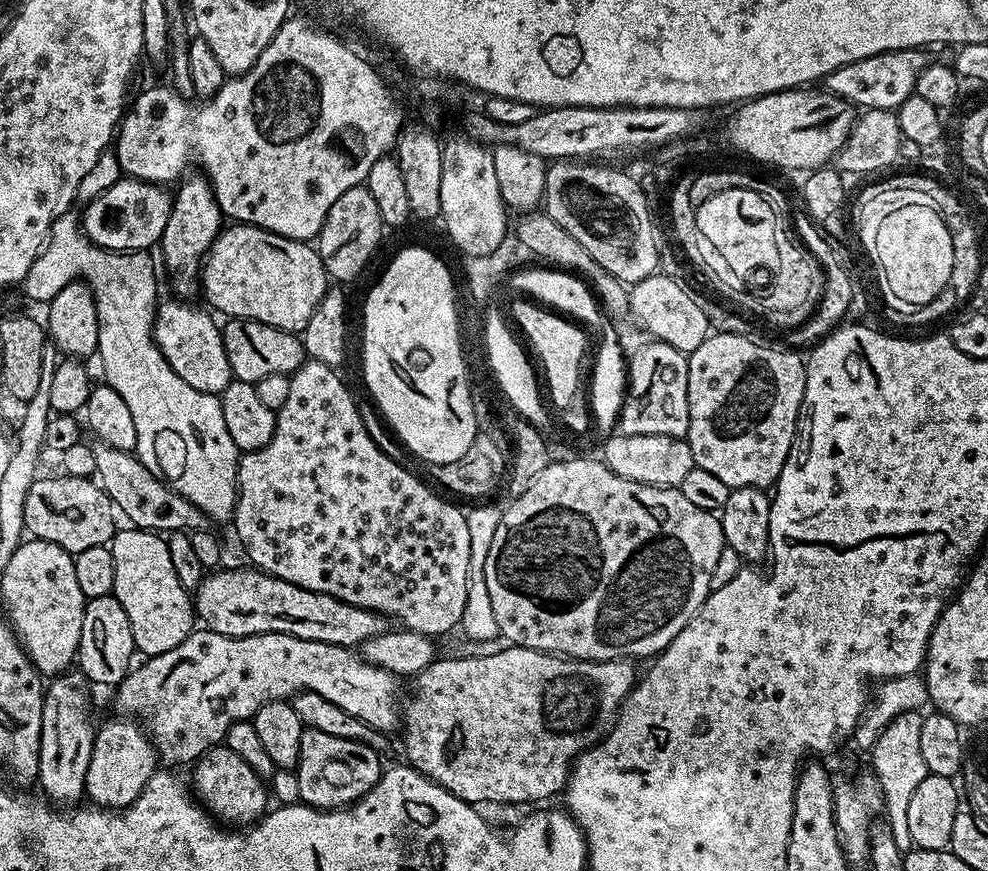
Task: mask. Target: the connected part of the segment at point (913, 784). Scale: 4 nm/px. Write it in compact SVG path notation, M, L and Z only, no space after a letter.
M908 711L899 715L894 722L888 724L870 753L874 766L873 773L884 792L886 819L892 828L894 840L906 850L913 847L907 825L911 795L918 790L919 783L930 774L926 762L923 761L922 750L919 749L922 720L923 715L920 712Z

